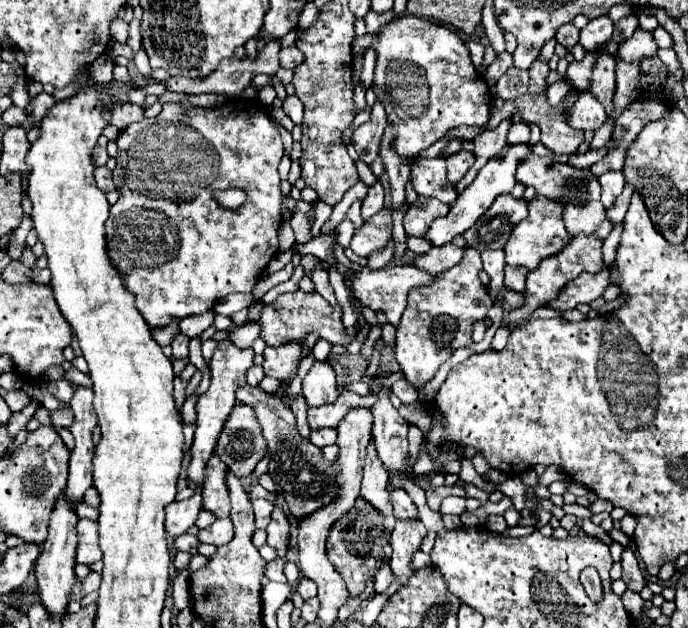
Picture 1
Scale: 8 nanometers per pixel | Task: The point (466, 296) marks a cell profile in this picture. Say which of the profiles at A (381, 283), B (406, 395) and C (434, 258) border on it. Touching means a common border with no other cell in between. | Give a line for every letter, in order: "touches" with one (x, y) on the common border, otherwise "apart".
A: touches (406, 298)
B: touches (410, 383)
C: touches (453, 265)

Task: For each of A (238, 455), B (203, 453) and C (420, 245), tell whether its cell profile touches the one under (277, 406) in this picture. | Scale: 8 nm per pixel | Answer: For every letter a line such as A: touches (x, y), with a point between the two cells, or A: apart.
A: touches (258, 421)
B: touches (235, 392)
C: apart

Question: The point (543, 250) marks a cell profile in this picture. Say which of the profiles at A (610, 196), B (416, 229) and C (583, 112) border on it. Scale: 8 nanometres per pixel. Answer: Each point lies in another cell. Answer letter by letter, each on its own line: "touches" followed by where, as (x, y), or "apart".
A: apart
B: apart
C: apart

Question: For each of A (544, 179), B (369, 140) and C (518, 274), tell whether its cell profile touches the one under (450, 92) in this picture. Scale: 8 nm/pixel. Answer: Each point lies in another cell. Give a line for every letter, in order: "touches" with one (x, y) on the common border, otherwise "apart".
A: apart
B: touches (384, 111)
C: apart

